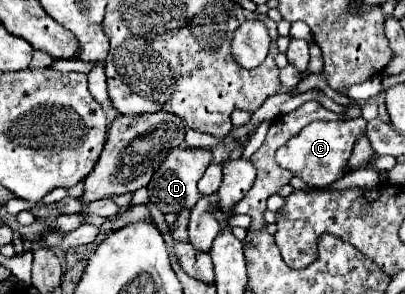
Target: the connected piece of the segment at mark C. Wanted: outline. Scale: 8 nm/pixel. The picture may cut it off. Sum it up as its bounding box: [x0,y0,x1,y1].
[275,119,365,189]

